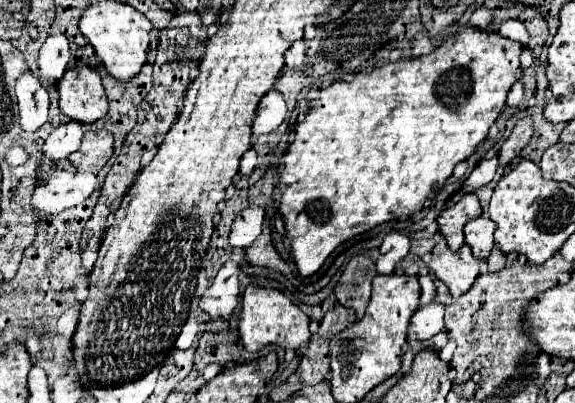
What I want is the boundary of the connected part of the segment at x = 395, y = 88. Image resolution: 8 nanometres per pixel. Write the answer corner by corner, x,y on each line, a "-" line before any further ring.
464,28
460,34
456,34
454,38
448,38
440,48
436,48
430,56
420,56
420,58
410,58
410,60
400,60
400,62
388,62
384,66
374,68
370,74
354,74
354,78
350,82
334,82
332,86
328,86
326,90
322,90
320,98
310,100
310,108
308,114
304,118
302,124
296,126
294,130
294,142
288,146
288,152
284,156
284,168
280,172
280,214
282,220
286,224
286,236
292,238
290,240
290,248
292,248
292,258
296,262
298,272
306,278
316,274
322,264
326,262
326,258
346,240
364,234
368,230
372,230
378,224
390,222
390,220
398,220
400,216
412,216
416,214
424,202
434,194
440,192
444,182
452,176
452,170
458,162
466,160
476,146
486,138
488,128
494,124
494,120
498,118
498,114
502,112
504,104
506,104
506,94
510,90
510,86
516,82
516,72
520,68
520,54
522,54
522,44
502,38
500,34
492,32
482,32
476,28

